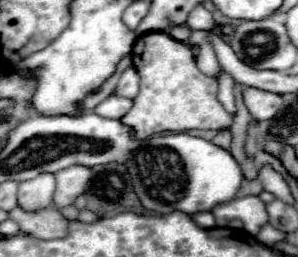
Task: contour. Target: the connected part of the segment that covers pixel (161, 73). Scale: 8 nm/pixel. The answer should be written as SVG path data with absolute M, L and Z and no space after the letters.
M144 33L132 47L132 63L140 73L140 93L132 109L120 119L134 131L136 139L148 139L154 133L180 133L190 129L228 129L234 115L218 101L218 81L206 77L196 67L190 47L172 39L168 33Z

